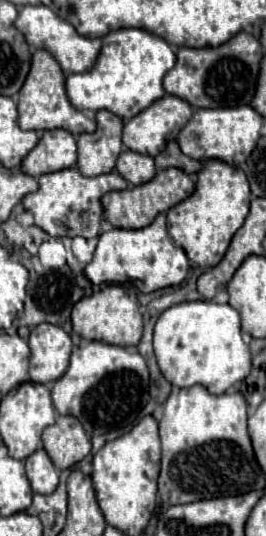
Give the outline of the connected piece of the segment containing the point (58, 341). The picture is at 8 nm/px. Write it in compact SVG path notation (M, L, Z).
M47 322L35 326L29 336L29 348L29 376L33 382L55 382L61 374L65 374L69 366L71 338L63 328Z

